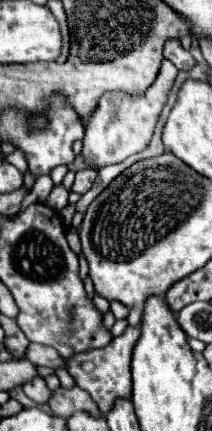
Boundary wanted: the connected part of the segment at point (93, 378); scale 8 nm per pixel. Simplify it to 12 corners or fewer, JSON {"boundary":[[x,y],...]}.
{"boundary":[[139,329],[67,359],[103,415],[131,397]]}

